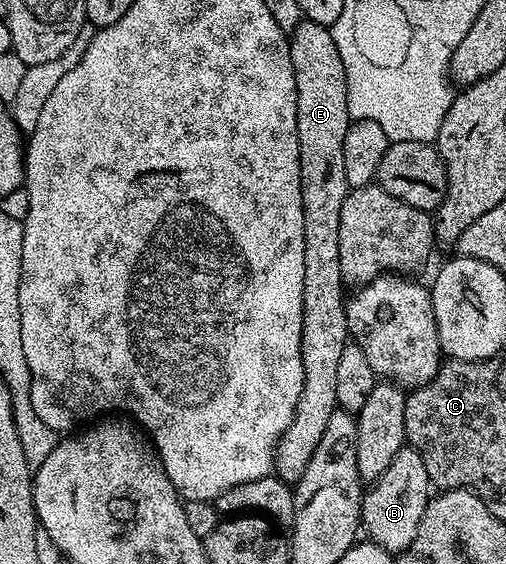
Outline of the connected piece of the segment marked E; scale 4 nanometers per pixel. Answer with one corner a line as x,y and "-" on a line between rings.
301,19
290,33
290,57
296,83
298,106
298,150
302,190
302,238
306,242
306,275
302,278
302,366
304,385
290,426
276,447
275,475
295,482
302,478
306,462
318,447
326,422
338,406
338,358
350,342
346,322
346,285
342,278
342,258
338,258
338,225
342,202
349,194
342,142
346,142
348,87
342,54
334,46
331,27

